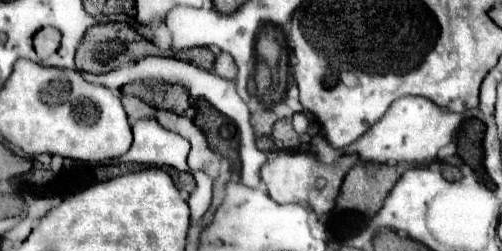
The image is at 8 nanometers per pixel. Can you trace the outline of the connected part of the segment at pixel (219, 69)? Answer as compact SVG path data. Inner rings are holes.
M222 52L222 54L218 54L216 56L216 64L214 64L214 72L218 74L218 76L224 76L226 80L234 80L236 78L236 64L234 64L234 60L232 60L232 56L228 56L226 52Z

